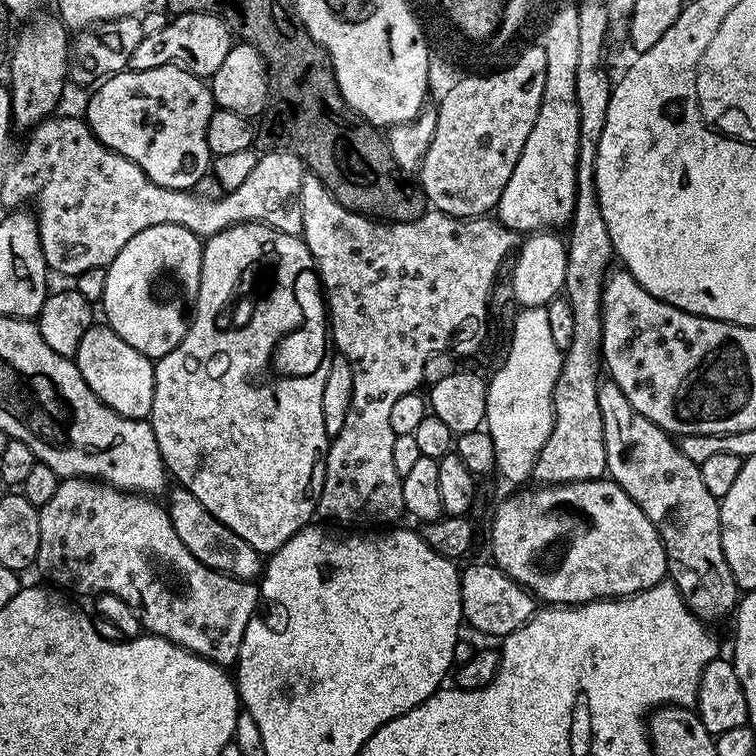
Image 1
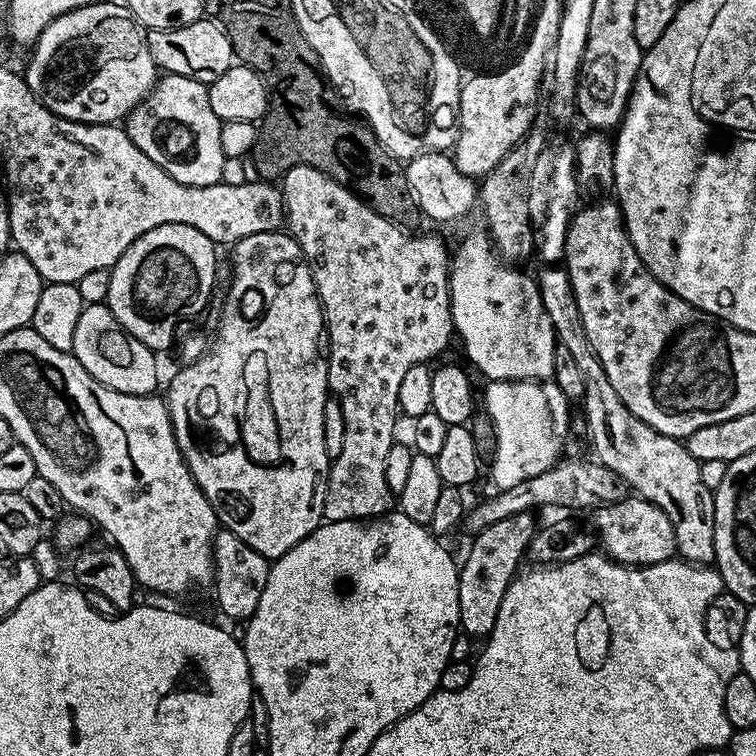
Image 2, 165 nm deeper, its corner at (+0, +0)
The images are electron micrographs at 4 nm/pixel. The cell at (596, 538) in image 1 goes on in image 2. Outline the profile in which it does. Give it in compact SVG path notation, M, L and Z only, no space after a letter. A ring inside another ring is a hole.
M629 498L595 509L598 544L617 564L645 568L666 562L677 555L674 526L658 506L648 500ZM600 527L600 528L599 528ZM604 547L604 548L603 548Z

